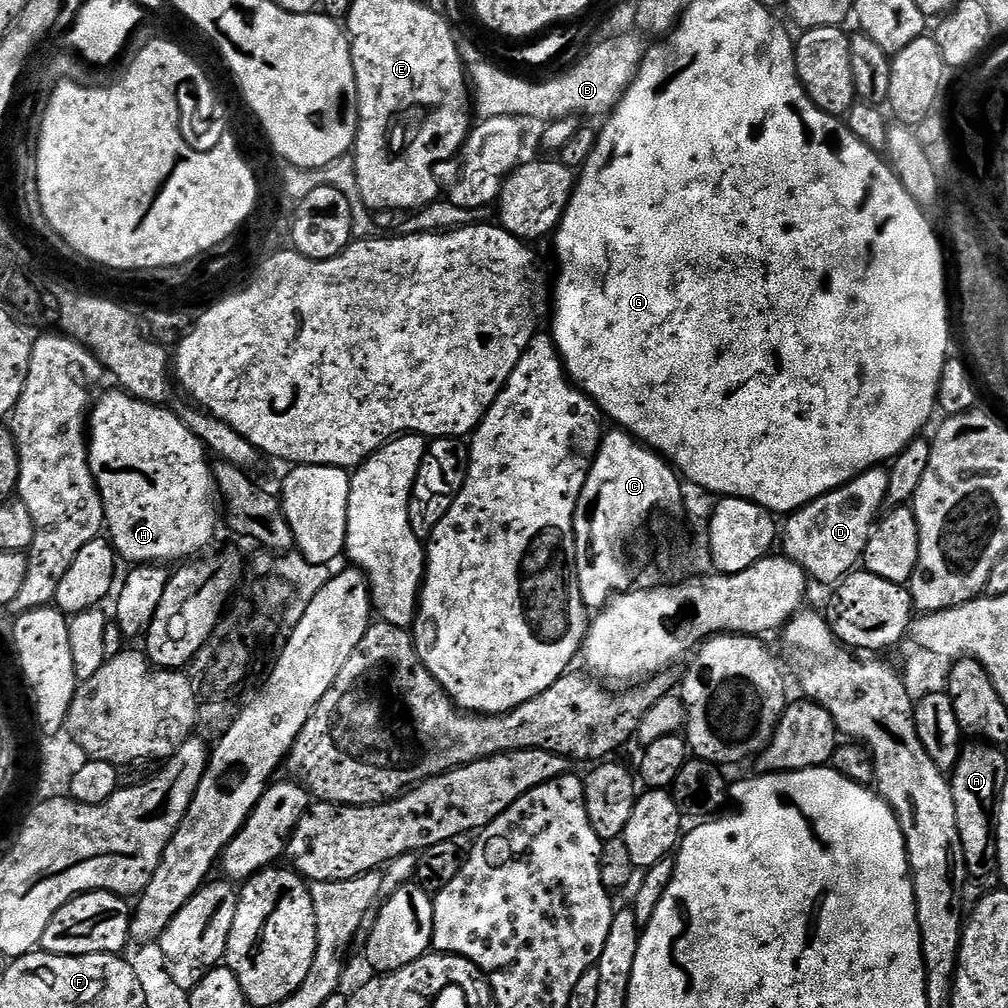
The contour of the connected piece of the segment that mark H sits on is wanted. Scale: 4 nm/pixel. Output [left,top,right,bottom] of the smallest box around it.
[88,390,218,566]

